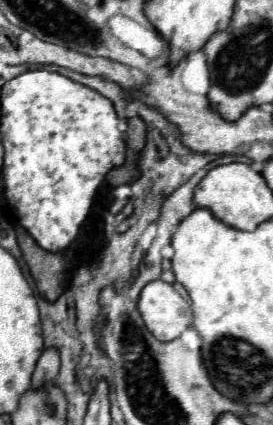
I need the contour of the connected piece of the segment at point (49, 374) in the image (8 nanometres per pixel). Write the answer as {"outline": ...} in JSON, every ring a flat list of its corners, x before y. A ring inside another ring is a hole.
{"outline":[[46,348,36,362,36,370,32,376,32,388,40,388,44,384,54,382,60,368,60,354,56,348]]}

